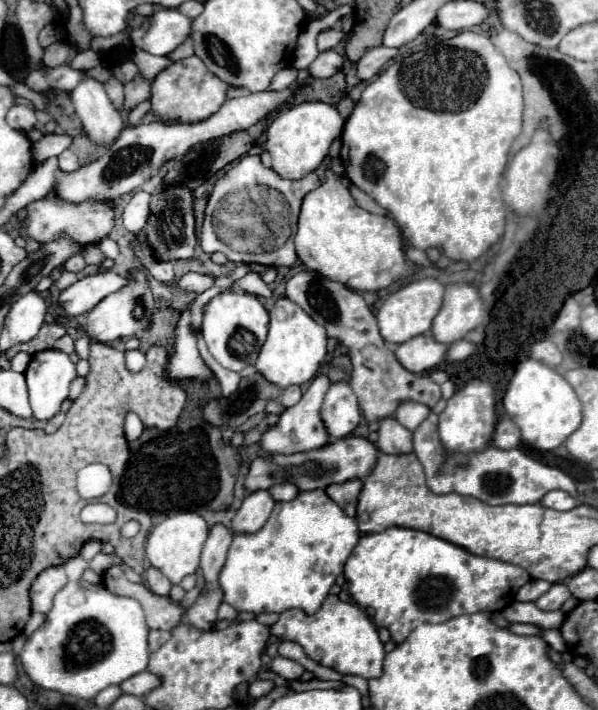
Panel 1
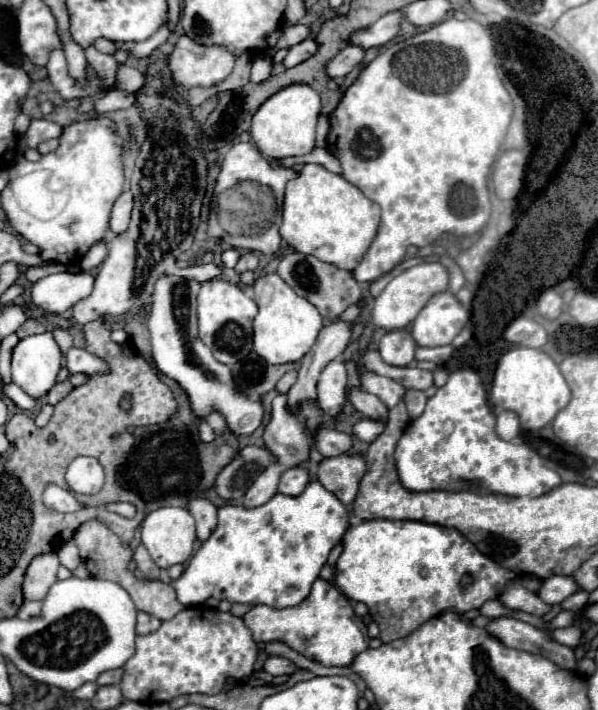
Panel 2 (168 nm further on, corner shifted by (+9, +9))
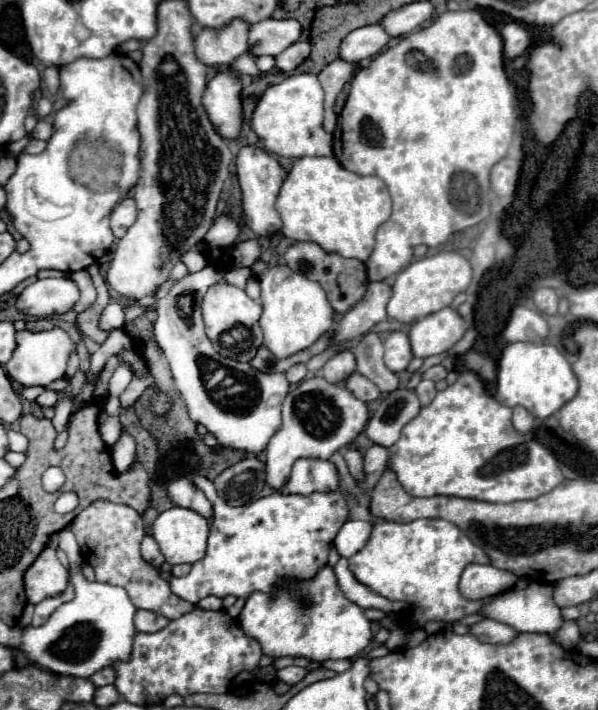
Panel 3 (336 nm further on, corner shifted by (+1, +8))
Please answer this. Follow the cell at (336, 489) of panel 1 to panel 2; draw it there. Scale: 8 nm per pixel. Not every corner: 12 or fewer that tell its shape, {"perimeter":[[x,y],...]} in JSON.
{"perimeter":[[348,454],[324,458],[318,482],[342,504],[356,498],[366,462]]}

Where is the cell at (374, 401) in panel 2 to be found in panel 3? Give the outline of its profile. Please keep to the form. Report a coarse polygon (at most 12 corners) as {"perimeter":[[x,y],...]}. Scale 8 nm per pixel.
{"perimeter":[[356,371],[344,385],[362,401],[374,401],[380,389]]}

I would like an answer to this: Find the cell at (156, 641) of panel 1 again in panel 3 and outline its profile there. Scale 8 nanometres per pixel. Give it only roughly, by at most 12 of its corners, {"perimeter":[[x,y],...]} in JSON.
{"perimeter":[[138,609],[134,615],[136,631],[154,633],[168,625],[164,615]]}

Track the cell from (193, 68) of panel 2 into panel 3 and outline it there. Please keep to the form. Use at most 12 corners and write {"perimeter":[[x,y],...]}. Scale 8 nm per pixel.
{"perimeter":[[232,19],[196,37],[202,63],[228,67],[248,51],[248,23]]}

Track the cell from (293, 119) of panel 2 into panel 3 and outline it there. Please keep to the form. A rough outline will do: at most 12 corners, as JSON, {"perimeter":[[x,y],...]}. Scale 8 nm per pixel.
{"perimeter":[[312,73],[262,93],[250,123],[268,153],[332,155]]}

